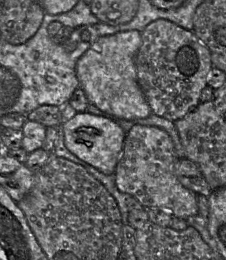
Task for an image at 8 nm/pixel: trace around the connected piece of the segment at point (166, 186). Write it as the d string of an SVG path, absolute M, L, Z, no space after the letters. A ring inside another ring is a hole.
M135 124L125 136L121 157L115 169L115 182L118 189L136 198L143 208L156 207L168 211L173 217L188 219L198 213L197 194L186 188L175 175L175 164L178 157L170 135L156 126Z

